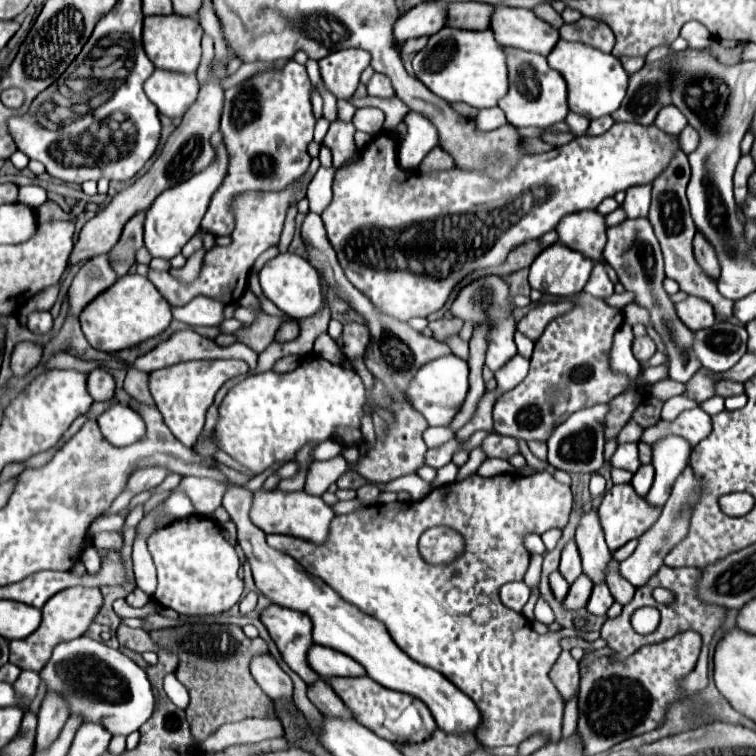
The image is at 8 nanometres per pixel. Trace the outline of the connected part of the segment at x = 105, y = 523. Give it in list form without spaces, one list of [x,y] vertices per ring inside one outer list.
[[[101,516],[99,520],[95,520],[95,524],[91,524],[91,536],[95,538],[99,532],[119,532],[123,526],[123,518],[121,516]]]

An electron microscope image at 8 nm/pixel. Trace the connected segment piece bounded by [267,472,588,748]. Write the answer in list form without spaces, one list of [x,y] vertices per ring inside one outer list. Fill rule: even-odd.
[[[537,472],[537,474],[533,474],[533,476],[523,476],[523,474],[501,474],[501,476],[495,476],[495,478],[481,478],[481,476],[477,476],[477,474],[473,474],[473,476],[467,476],[467,478],[463,478],[463,480],[459,480],[459,482],[453,482],[453,484],[447,484],[447,486],[441,486],[441,488],[433,488],[431,490],[431,494],[429,496],[425,496],[423,500],[417,500],[417,502],[399,502],[399,500],[395,500],[395,502],[391,502],[391,504],[373,504],[373,506],[365,506],[365,508],[359,508],[357,512],[351,512],[351,514],[343,514],[343,516],[335,516],[333,520],[335,522],[331,522],[331,528],[329,528],[329,540],[325,542],[325,544],[319,544],[319,546],[315,546],[313,542],[309,542],[309,540],[299,540],[299,538],[295,538],[295,536],[283,536],[283,534],[269,534],[267,536],[267,544],[271,546],[271,548],[275,548],[275,550],[279,550],[279,552],[285,552],[285,554],[289,554],[289,556],[293,556],[297,562],[301,562],[301,566],[311,574],[311,576],[317,576],[317,578],[321,578],[325,584],[329,584],[335,592],[339,592],[339,596],[343,596],[347,602],[351,602],[351,604],[355,604],[355,606],[359,606],[361,608],[361,612],[365,612],[365,614],[369,614],[369,616],[373,616],[373,618],[377,618],[377,620],[381,620],[385,626],[387,626],[387,632],[391,634],[391,638],[393,638],[393,642],[409,656],[409,658],[413,658],[415,662],[419,662],[419,664],[423,664],[423,666],[429,666],[429,668],[433,668],[433,670],[439,670],[443,676],[447,676],[461,692],[465,692],[475,704],[477,704],[477,708],[479,708],[479,712],[481,712],[481,724],[479,724],[479,728],[477,728],[477,738],[479,738],[479,742],[481,744],[485,744],[485,746],[489,746],[489,748],[495,748],[495,746],[507,746],[507,744],[521,744],[523,740],[527,740],[531,734],[535,734],[537,730],[539,732],[545,732],[547,736],[549,736],[549,742],[555,742],[555,740],[559,740],[559,720],[563,720],[563,700],[561,700],[561,696],[559,696],[559,692],[557,692],[557,688],[553,686],[553,682],[549,680],[549,670],[551,670],[551,666],[555,664],[555,660],[559,658],[559,654],[561,654],[561,646],[559,646],[559,640],[564,637],[580,637],[583,639],[583,632],[585,634],[586,631],[578,631],[575,628],[563,628],[561,632],[549,632],[549,634],[545,634],[545,636],[541,636],[541,634],[537,634],[533,628],[531,628],[531,622],[525,618],[523,620],[523,614],[519,614],[519,612],[515,612],[515,610],[509,610],[509,608],[505,608],[503,604],[501,604],[501,600],[499,600],[499,588],[505,584],[505,582],[513,582],[513,580],[523,580],[523,576],[525,576],[525,572],[527,572],[527,566],[529,566],[529,552],[527,552],[527,548],[525,548],[525,544],[523,544],[523,540],[525,540],[525,536],[527,534],[543,534],[543,532],[547,532],[547,530],[551,530],[551,528],[565,528],[567,526],[567,522],[569,522],[569,514],[571,514],[571,508],[573,508],[573,496],[571,496],[571,488],[569,486],[565,486],[565,484],[561,484],[561,482],[557,482],[549,472]],[[431,526],[449,526],[449,528],[455,528],[457,532],[461,532],[463,534],[463,538],[465,538],[465,552],[463,552],[463,558],[459,558],[459,560],[455,560],[455,562],[451,562],[451,564],[447,564],[447,566],[431,566],[431,564],[427,564],[427,562],[423,562],[423,558],[419,556],[419,548],[417,548],[417,542],[419,542],[419,536],[427,530],[427,528],[431,528]],[[479,605],[487,606],[489,610],[491,610],[492,616],[479,616]]]

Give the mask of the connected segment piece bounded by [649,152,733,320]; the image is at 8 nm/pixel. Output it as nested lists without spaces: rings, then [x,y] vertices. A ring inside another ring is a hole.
[[[677,152],[673,162],[669,164],[669,168],[653,182],[653,200],[651,200],[649,220],[655,228],[655,234],[659,238],[659,244],[661,244],[663,256],[665,256],[665,274],[667,274],[667,278],[677,280],[683,292],[689,292],[697,298],[707,300],[713,306],[715,316],[729,320],[733,316],[733,302],[723,298],[719,294],[719,290],[715,288],[715,280],[711,280],[709,276],[703,276],[703,270],[699,268],[699,264],[695,264],[693,246],[691,246],[691,240],[695,236],[695,224],[691,220],[689,203],[685,196],[687,182],[689,182],[689,162],[683,152]]]

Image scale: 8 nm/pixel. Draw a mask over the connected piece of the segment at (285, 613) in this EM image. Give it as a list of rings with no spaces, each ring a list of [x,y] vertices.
[[[269,604],[265,610],[261,610],[259,620],[267,628],[283,660],[293,672],[297,672],[307,684],[321,678],[307,666],[307,650],[313,644],[311,640],[313,624],[309,616],[297,610],[287,610],[279,604]]]

